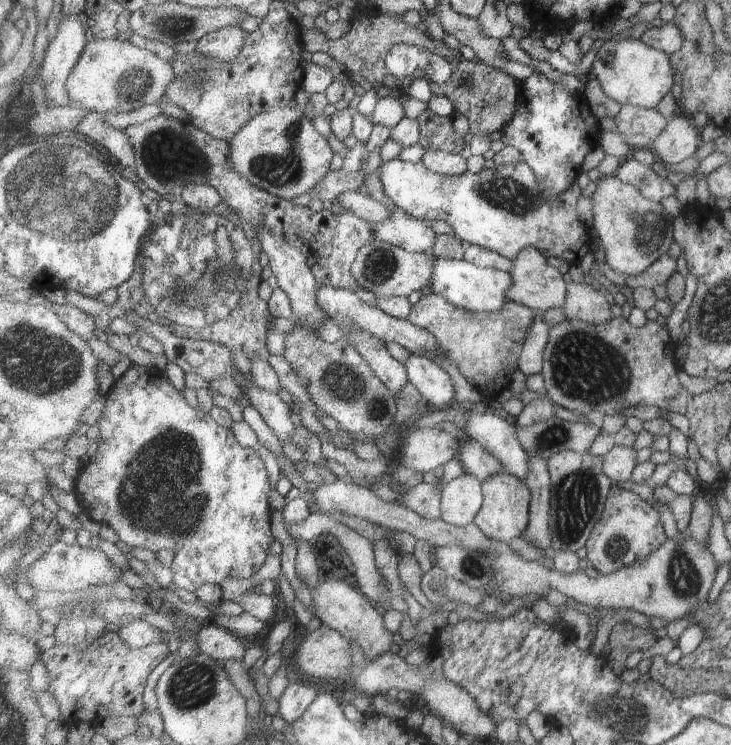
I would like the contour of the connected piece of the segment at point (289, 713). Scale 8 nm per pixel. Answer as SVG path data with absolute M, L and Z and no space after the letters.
M291 680L278 700L278 713L287 723L293 724L307 712L319 692L316 686L305 686L301 682L295 683Z

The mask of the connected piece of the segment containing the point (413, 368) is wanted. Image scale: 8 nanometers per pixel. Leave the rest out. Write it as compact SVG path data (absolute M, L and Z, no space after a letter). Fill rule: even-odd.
M410 353L405 361L405 368L409 382L419 389L427 403L431 403L436 409L442 409L455 402L457 390L453 378L433 359Z

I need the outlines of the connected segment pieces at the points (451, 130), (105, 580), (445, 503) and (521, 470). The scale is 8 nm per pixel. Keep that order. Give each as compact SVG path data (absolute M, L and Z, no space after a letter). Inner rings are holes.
M427 108L417 118L421 122L420 144L426 151L436 150L459 154L463 150L464 135L457 132L452 117L439 116Z
M58 540L50 547L41 560L36 560L31 566L31 570L25 574L27 582L33 584L37 590L83 590L87 586L112 585L120 581L121 570L111 560L107 558L102 550L93 550L89 546L79 546L77 544L66 544Z
M463 473L442 487L442 519L452 525L467 526L474 522L483 506L483 483Z
M495 412L477 414L471 417L471 422L462 423L462 431L475 438L499 462L503 462L504 473L527 480L531 458L517 438L514 420Z

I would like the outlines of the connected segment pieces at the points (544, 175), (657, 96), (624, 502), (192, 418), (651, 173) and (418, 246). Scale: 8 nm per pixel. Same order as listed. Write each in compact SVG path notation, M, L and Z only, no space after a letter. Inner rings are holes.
M535 72L520 82L519 88L517 112L505 126L501 141L522 152L524 161L536 170L543 198L555 200L577 182L585 156L599 146L599 119L591 112L582 92L551 82L545 74Z
M611 38L597 52L591 72L601 82L605 94L624 105L655 109L669 92L673 92L675 86L673 76L676 72L673 70L672 56L665 51L651 48L640 38Z
M615 483L609 490L603 516L593 528L591 538L585 546L586 558L599 574L608 575L621 570L622 567L630 566L637 560L647 558L649 554L657 552L667 540L667 532L659 510L653 508L649 502L645 502L629 487Z
M131 362L130 367L116 380L105 395L105 407L101 418L97 422L100 430L99 446L95 454L84 461L79 470L79 476L75 480L75 495L83 512L93 521L99 524L108 524L118 535L120 545L125 549L147 548L156 553L159 550L172 550L174 553L169 568L173 573L171 586L176 585L189 592L194 592L199 586L205 584L221 584L227 578L253 578L261 566L265 564L269 552L269 546L274 541L271 532L271 513L269 506L269 494L271 482L267 476L267 468L263 462L263 456L255 452L253 448L245 448L237 442L235 433L221 424L217 424L210 414L193 408L187 404L183 391L176 390L167 379L160 364L147 368Z
M634 157L620 162L614 175L627 184L636 186L643 196L657 202L667 196L676 196L678 189L678 186L671 184L667 178L661 178L651 166L641 164Z
M405 212L373 223L373 232L375 241L400 246L414 253L431 253L438 236L429 222Z

